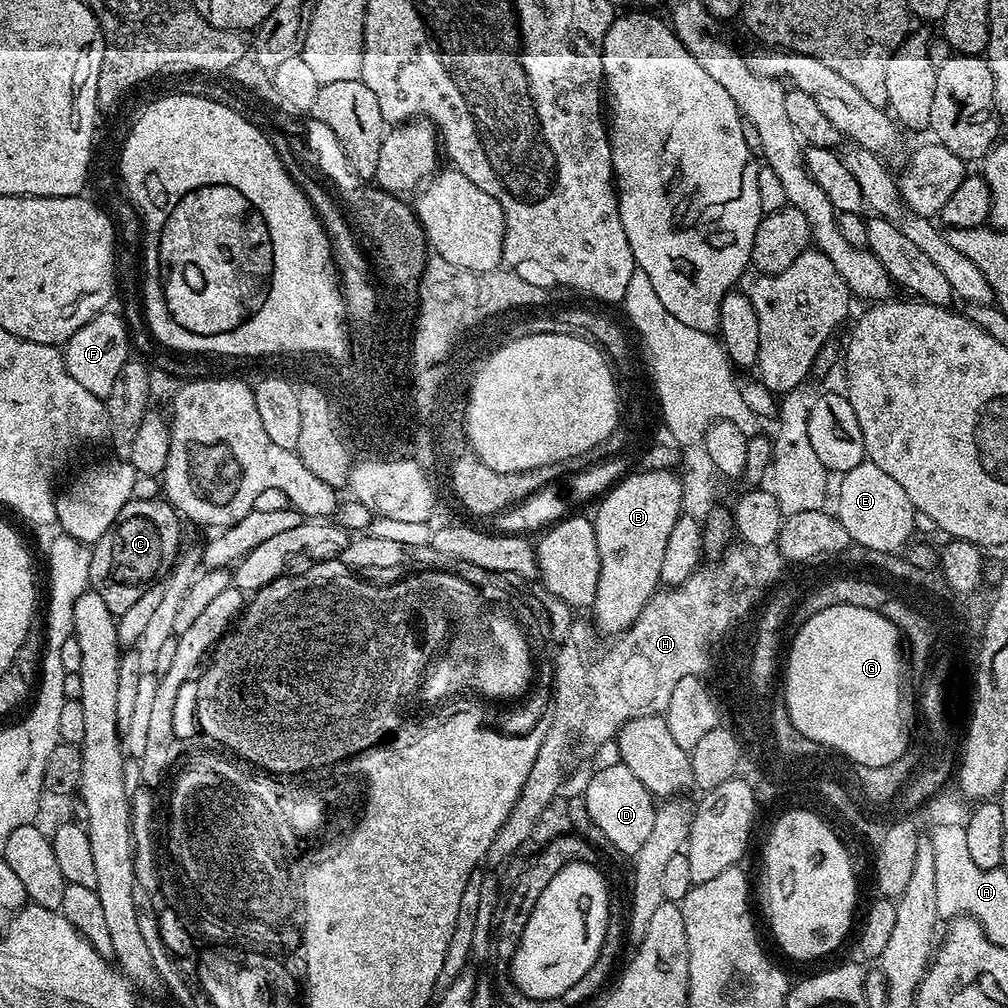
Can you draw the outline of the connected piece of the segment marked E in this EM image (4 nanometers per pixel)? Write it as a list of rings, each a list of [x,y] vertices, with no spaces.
[[[865,460],[841,475],[838,502],[834,514],[848,534],[849,541],[878,553],[897,553],[915,533],[915,508],[909,495],[890,474],[879,469],[876,463]]]

